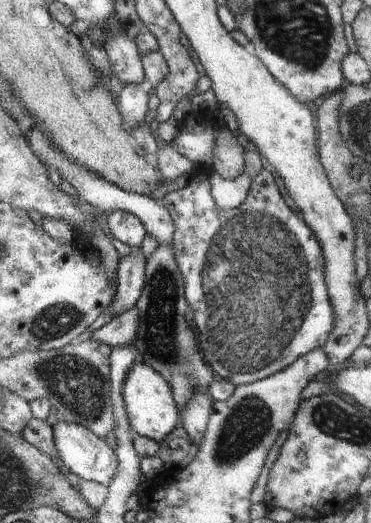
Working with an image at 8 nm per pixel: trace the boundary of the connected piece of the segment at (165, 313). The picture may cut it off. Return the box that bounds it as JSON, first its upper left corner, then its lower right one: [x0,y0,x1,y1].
[136,245,216,417]

